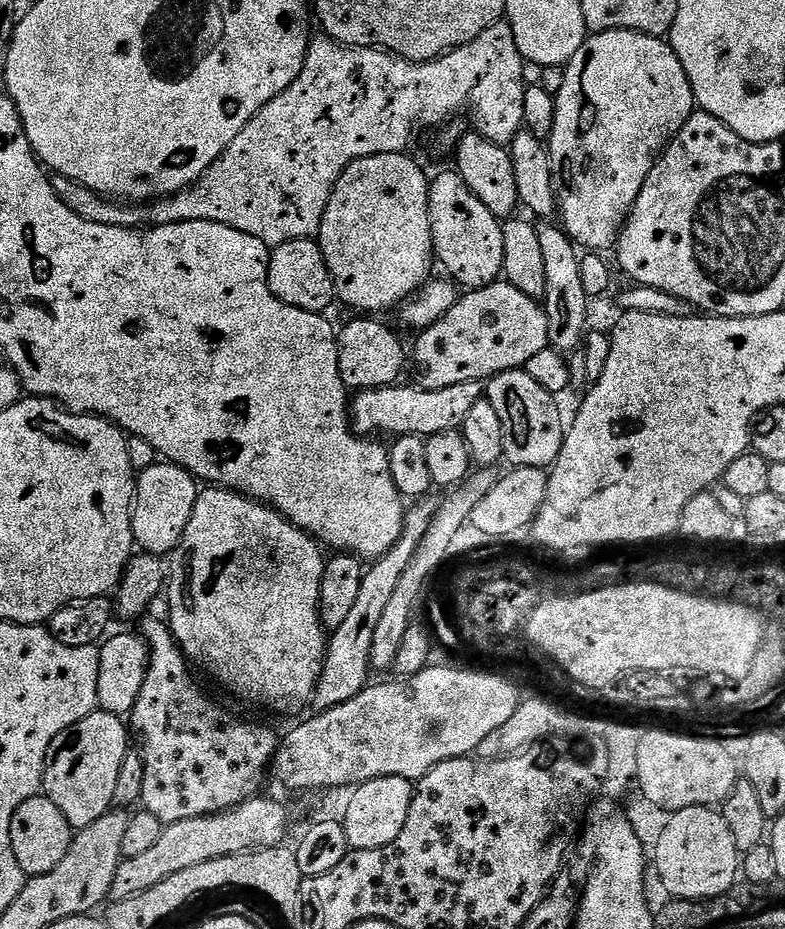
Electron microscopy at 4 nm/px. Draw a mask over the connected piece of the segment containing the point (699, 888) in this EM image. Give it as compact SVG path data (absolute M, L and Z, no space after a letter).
M715 807L683 808L667 817L668 825L660 832L656 840L656 860L654 856L654 872L660 875L660 884L672 898L714 898L718 894L726 894L730 886L737 883L742 872L742 854L734 842L734 834L730 834L730 826L726 826L723 811Z

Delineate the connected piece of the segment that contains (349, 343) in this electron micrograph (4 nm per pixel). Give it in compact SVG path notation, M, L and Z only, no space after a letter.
M356 318L360 320L352 320L343 329L338 332L338 366L340 367L340 377L344 383L345 389L363 390L366 388L387 388L395 385L396 380L404 372L404 364L406 368L406 348L404 352L404 344L387 328L384 324L379 324L376 318Z

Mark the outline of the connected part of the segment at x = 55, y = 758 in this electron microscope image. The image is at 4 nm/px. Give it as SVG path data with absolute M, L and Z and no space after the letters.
M97 710L54 738L46 758L42 792L54 802L54 806L58 806L58 810L62 810L73 829L79 830L90 826L90 822L98 822L98 818L105 816L115 805L118 774L130 751L128 732L129 725L121 717Z

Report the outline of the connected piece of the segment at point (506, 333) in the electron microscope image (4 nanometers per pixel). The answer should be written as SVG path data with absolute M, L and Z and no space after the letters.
M497 282L494 284L487 284L485 288L474 288L465 291L463 295L457 299L455 306L452 307L444 317L438 322L434 322L434 326L423 329L419 333L420 336L416 340L416 349L411 349L410 352L410 364L416 367L416 380L415 383L419 387L426 390L442 390L446 386L458 386L458 382L474 382L475 380L481 382L487 382L492 379L493 376L502 374L503 372L509 372L515 368L524 368L530 362L530 358L534 358L534 354L538 354L538 350L549 347L548 342L548 315L544 312L543 303L535 296L527 296L522 294L522 290L518 290L518 286L509 284L507 282Z

